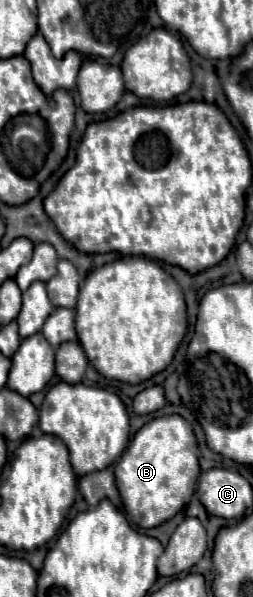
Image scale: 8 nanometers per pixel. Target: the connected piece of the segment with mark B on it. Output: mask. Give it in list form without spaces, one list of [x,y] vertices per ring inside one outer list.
[[[166,415],[146,423],[114,467],[116,487],[128,517],[142,529],[158,527],[188,505],[200,475],[198,443],[190,423],[180,415]]]

